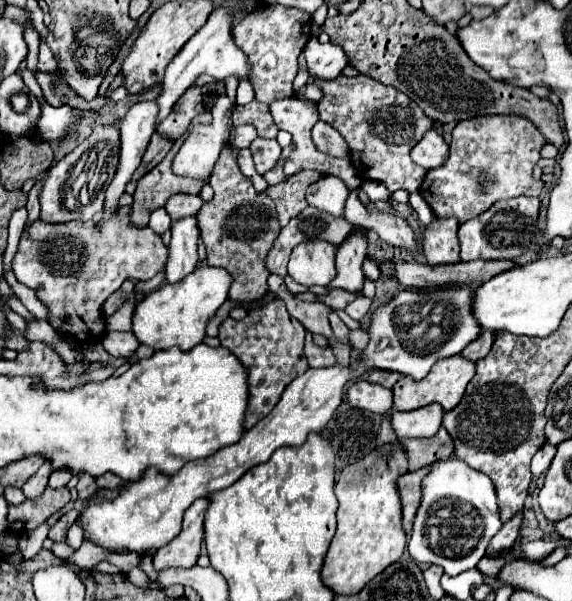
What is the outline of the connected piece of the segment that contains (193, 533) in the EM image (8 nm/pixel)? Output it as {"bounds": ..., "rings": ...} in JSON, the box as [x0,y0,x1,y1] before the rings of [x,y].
{"bounds":[153,497,209,571],"rings":[[[201,497],[185,511],[181,533],[153,555],[155,571],[165,567],[193,567],[197,563],[205,535],[203,517],[207,509],[209,509],[209,497]]]}

